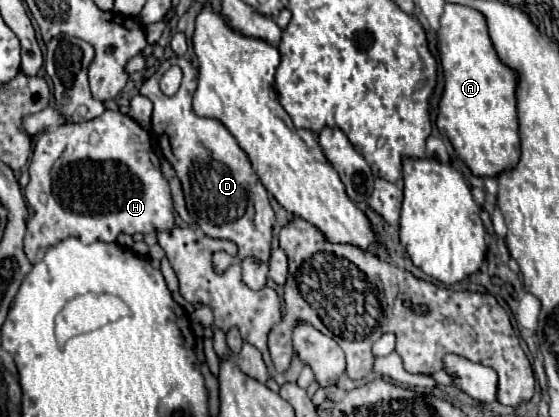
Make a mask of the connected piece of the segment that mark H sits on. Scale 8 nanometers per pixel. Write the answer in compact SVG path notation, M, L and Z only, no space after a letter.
M106 110L94 120L64 124L56 130L42 132L34 142L34 156L30 160L28 174L30 182L24 188L24 196L32 206L34 214L28 222L24 252L32 264L40 262L50 246L58 244L68 236L76 236L84 244L96 240L116 242L116 236L120 232L150 234L174 228L170 186L160 172L158 158L154 156L150 146L150 136L136 120L126 114Z

